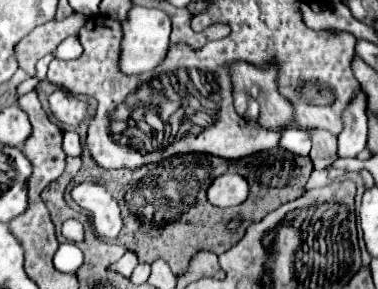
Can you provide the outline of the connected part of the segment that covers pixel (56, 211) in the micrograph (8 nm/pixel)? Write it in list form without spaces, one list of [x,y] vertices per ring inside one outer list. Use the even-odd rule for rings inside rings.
[[[66,158],[66,170],[64,170],[64,174],[42,192],[42,200],[46,202],[46,206],[50,210],[52,222],[56,226],[56,236],[58,236],[60,242],[64,242],[64,238],[60,234],[60,226],[66,220],[66,216],[70,216],[70,212],[66,212],[66,210],[70,210],[70,206],[64,200],[64,190],[68,186],[68,182],[72,180],[74,172],[78,172],[78,158]]]

